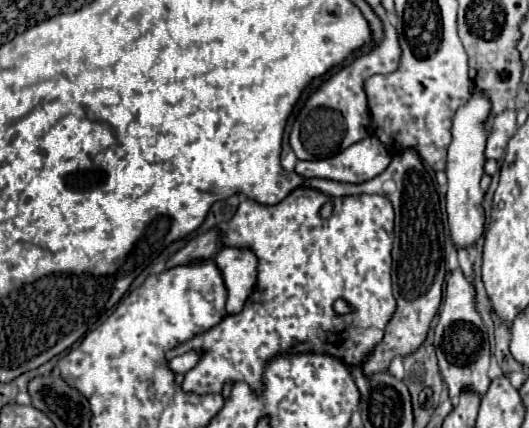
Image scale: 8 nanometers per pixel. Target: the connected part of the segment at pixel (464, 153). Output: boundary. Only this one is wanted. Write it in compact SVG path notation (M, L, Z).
M474 89L470 99L454 115L452 143L446 155L446 177L448 177L446 211L448 211L450 235L456 247L474 245L484 231L484 209L482 209L484 191L480 189L480 179L484 175L484 163L486 163L484 149L490 133L490 125L488 125L490 113L492 113L490 97L484 91Z

